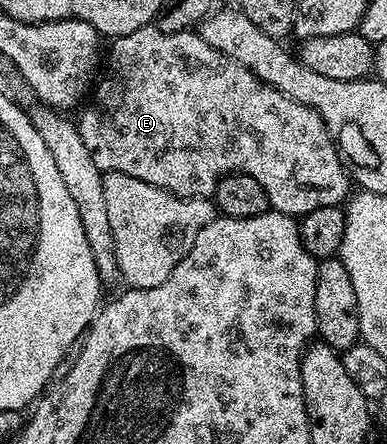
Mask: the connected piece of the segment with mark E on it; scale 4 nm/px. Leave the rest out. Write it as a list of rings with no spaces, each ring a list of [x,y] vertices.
[[[152,25],[137,29],[128,35],[120,35],[112,43],[115,44],[112,45],[111,52],[109,50],[106,52],[101,78],[94,84],[93,94],[89,99],[91,104],[80,113],[79,119],[77,118],[81,141],[85,141],[85,149],[89,149],[89,157],[93,157],[93,162],[99,171],[104,173],[116,171],[125,173],[129,177],[137,177],[137,181],[145,181],[157,189],[182,199],[211,199],[215,193],[215,186],[224,175],[248,175],[253,177],[253,181],[257,181],[257,185],[261,185],[261,189],[265,189],[267,206],[270,210],[296,217],[301,217],[313,209],[321,209],[325,205],[338,207],[348,198],[352,190],[350,187],[353,187],[353,180],[340,156],[339,148],[335,145],[335,140],[327,132],[325,121],[312,107],[306,107],[285,97],[285,93],[261,81],[252,71],[245,69],[245,65],[213,49],[194,30],[165,33],[161,28]]]

